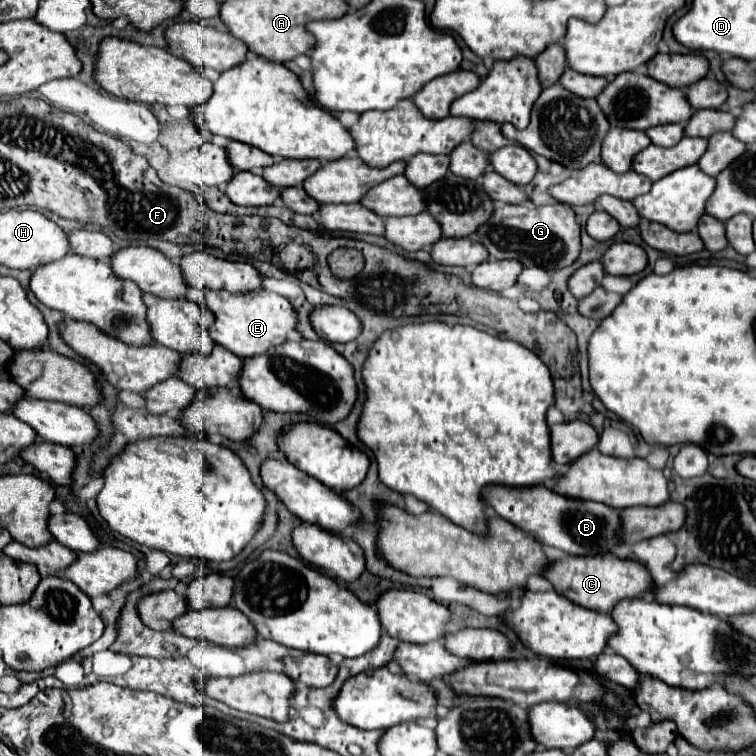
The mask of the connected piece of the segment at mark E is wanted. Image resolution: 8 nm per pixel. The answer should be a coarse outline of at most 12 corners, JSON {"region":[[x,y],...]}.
{"region":[[207,289],[211,339],[241,359],[297,329],[289,299]]}

